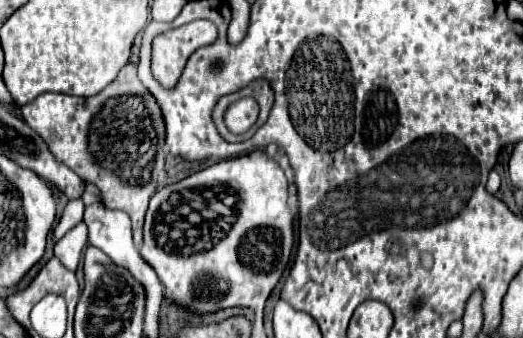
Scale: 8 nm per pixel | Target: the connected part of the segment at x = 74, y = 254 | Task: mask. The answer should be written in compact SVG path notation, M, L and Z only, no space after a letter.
M83 221L69 230L63 239L55 243L55 257L71 271L77 271L81 260L81 249L88 241L88 229Z

